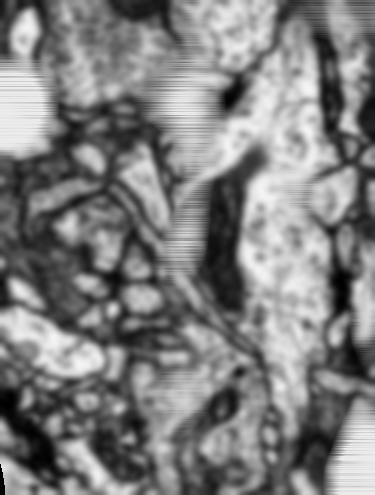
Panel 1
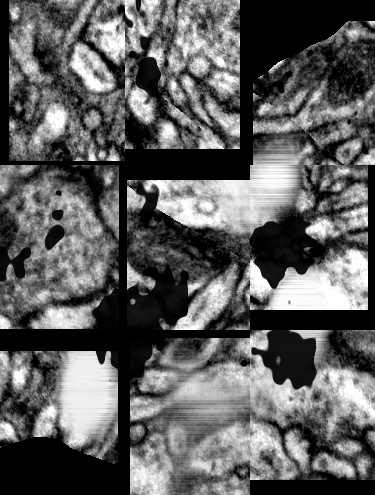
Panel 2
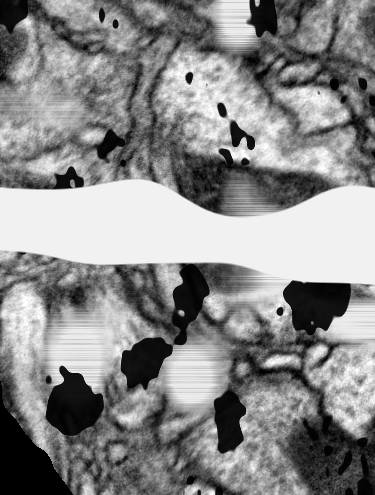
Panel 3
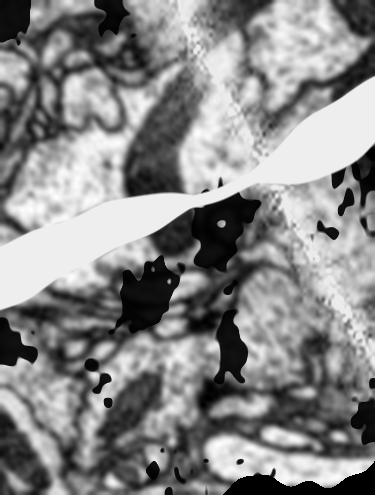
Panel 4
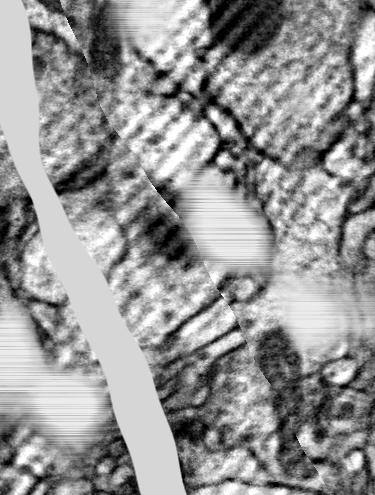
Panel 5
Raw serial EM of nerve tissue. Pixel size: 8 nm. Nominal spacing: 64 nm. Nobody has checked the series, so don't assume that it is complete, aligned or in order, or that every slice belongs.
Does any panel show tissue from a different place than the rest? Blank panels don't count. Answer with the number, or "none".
none

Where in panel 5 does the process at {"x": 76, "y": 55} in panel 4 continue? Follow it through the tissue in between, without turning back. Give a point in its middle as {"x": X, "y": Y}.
{"x": 15, "y": 268}

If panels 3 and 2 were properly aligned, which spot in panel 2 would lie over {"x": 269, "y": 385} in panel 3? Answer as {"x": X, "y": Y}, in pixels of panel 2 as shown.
{"x": 73, "y": 185}

